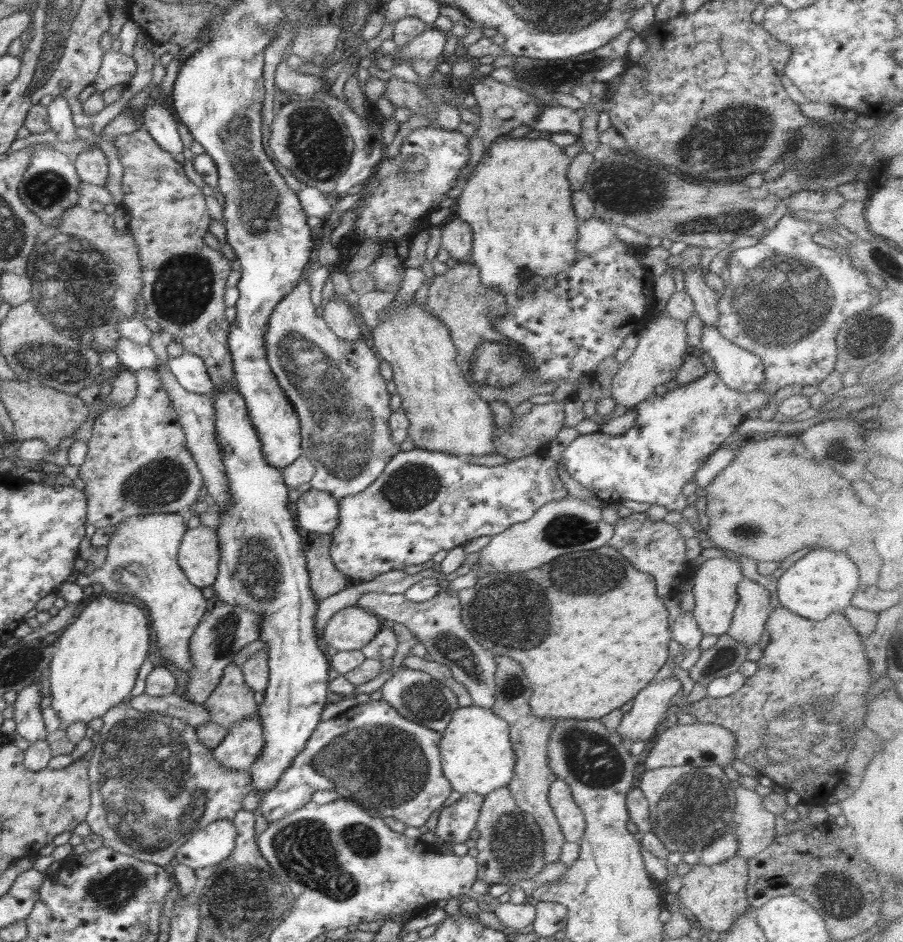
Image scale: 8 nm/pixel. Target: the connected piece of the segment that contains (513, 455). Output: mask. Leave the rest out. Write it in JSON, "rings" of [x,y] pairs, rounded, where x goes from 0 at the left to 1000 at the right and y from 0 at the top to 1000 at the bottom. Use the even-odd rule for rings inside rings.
{"rings":[[[612,426],[606,429],[592,429],[589,435],[576,444],[570,444],[567,454],[547,455],[546,470],[548,480],[560,484],[563,489],[580,486],[585,483],[601,484],[605,482],[609,469],[616,464],[619,456],[626,452],[626,441],[623,437],[625,427]]]}

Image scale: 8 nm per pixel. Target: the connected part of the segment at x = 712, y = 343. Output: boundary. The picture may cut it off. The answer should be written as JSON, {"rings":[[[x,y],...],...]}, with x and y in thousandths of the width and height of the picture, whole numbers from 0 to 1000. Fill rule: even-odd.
{"rings":[[[779,346],[777,359],[775,359],[776,375],[783,376],[787,387],[792,389],[792,395],[802,404],[806,412],[817,416],[833,416],[847,403],[846,387],[843,381],[833,374],[808,364],[801,359],[793,347]]]}

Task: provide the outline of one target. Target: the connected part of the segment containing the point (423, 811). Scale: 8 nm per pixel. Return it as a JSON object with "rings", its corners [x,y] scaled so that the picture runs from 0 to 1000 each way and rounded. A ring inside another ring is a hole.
{"rings":[[[410,743],[395,747],[349,771],[334,798],[326,804],[326,811],[321,811],[321,815],[310,823],[308,832],[297,843],[289,845],[287,860],[295,873],[308,874],[310,869],[323,865],[323,862],[344,851],[350,839],[368,839],[377,843],[378,848],[396,854],[411,866],[434,867],[447,874],[450,878],[465,880],[471,877],[478,862],[489,858],[502,841],[489,818],[487,785],[488,778],[447,762],[426,743]]]}

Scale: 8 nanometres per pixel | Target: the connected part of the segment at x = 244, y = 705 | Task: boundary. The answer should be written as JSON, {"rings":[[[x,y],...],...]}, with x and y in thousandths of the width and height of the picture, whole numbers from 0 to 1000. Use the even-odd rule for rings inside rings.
{"rings":[[[252,703],[248,708],[244,724],[224,748],[231,756],[235,766],[252,774],[264,765],[283,760],[286,752],[280,737],[281,734],[270,724],[267,706]]]}

